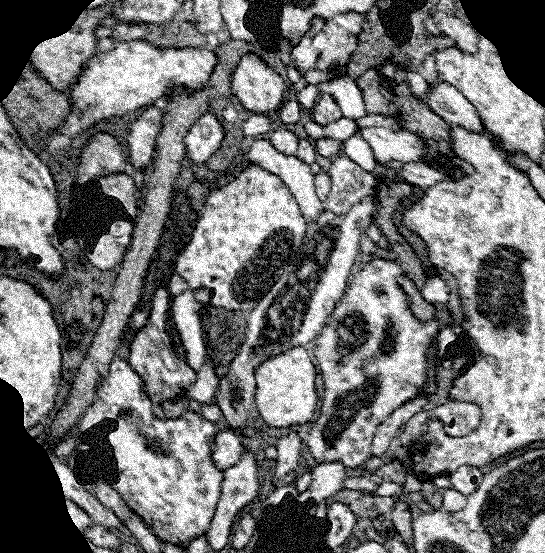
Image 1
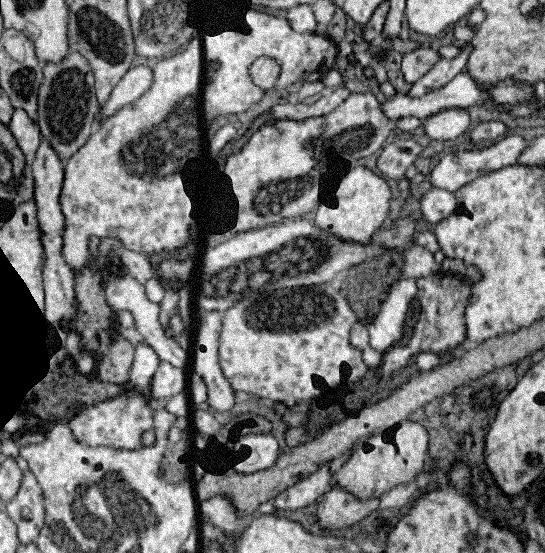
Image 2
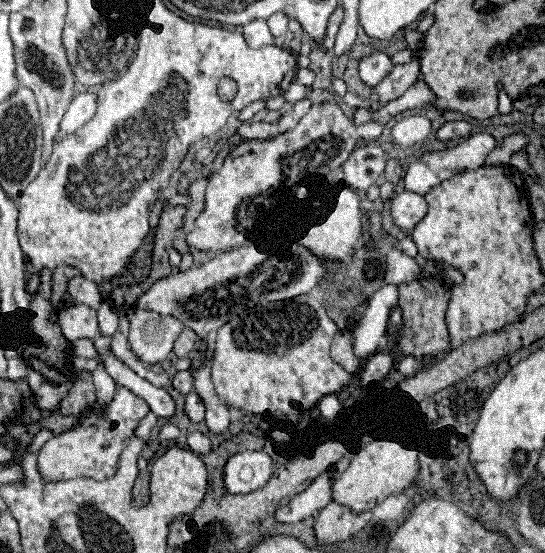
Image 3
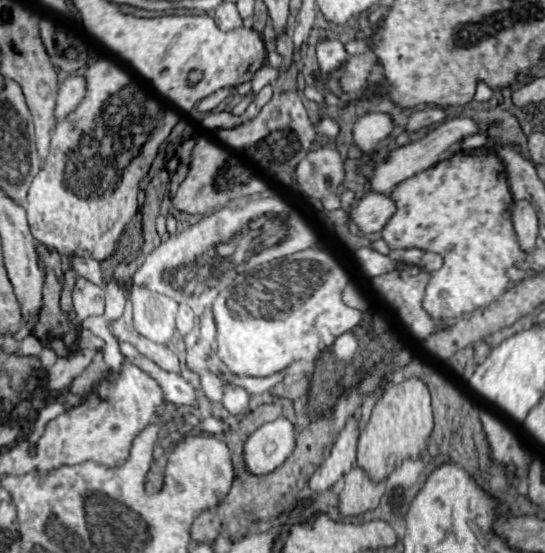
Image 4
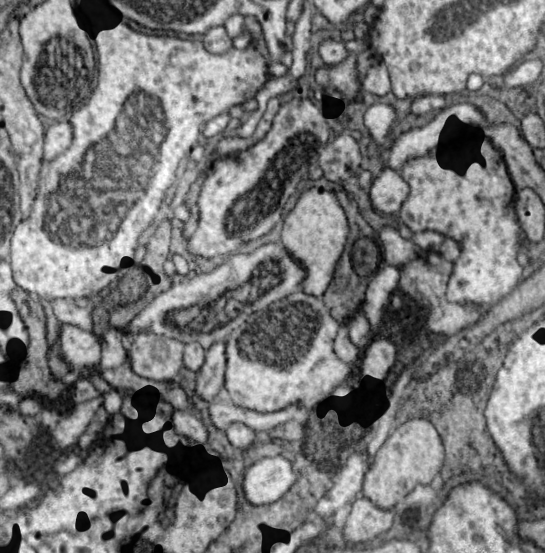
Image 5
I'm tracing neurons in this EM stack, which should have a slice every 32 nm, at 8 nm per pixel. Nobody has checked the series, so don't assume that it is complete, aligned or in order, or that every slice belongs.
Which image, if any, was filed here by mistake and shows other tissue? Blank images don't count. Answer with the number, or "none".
none

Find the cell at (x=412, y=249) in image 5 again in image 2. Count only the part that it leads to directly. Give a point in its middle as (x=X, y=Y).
(x=418, y=263)

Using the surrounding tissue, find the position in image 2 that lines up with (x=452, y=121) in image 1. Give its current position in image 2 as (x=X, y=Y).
(x=73, y=287)

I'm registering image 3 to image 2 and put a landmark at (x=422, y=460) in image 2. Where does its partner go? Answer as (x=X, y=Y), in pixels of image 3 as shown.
(x=412, y=465)

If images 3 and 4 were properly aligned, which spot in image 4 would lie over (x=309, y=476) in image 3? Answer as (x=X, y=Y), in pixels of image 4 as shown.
(x=333, y=433)

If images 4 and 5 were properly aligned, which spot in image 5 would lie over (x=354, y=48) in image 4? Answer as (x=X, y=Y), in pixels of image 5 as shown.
(x=357, y=45)

